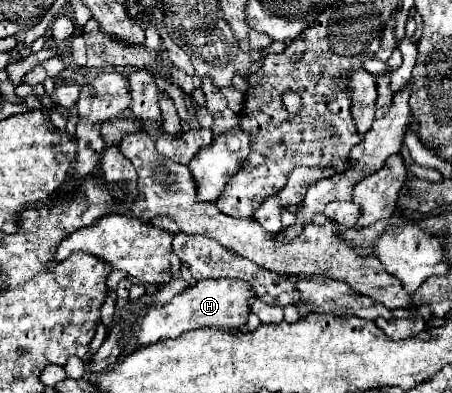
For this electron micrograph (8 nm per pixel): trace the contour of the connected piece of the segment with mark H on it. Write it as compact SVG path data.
M204 279L198 281L194 287L184 289L182 293L174 295L168 303L154 303L150 305L148 313L142 319L138 331L138 343L150 345L158 339L174 339L186 331L214 327L214 329L236 329L246 323L250 313L250 299L254 297L252 287L240 279Z

